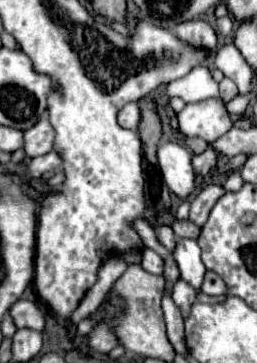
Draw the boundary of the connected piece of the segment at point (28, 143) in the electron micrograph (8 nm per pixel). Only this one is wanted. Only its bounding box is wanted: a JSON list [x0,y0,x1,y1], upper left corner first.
[23,118,53,158]

